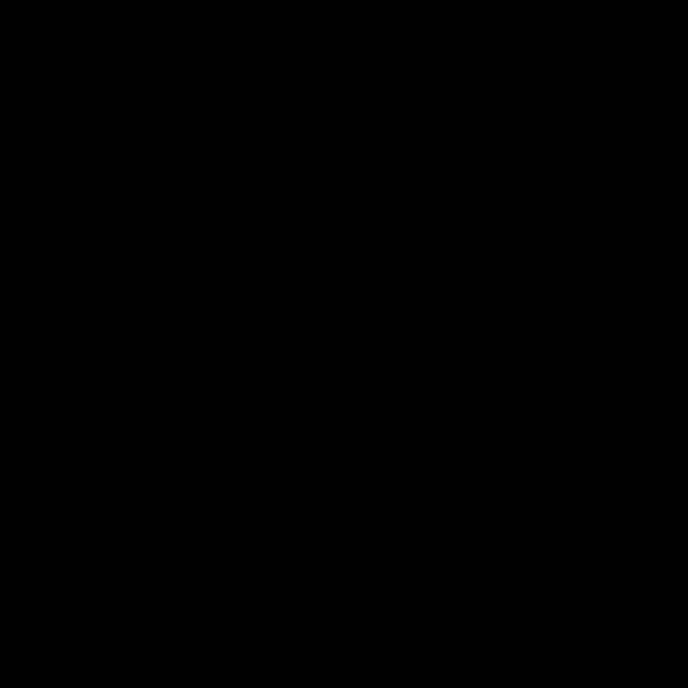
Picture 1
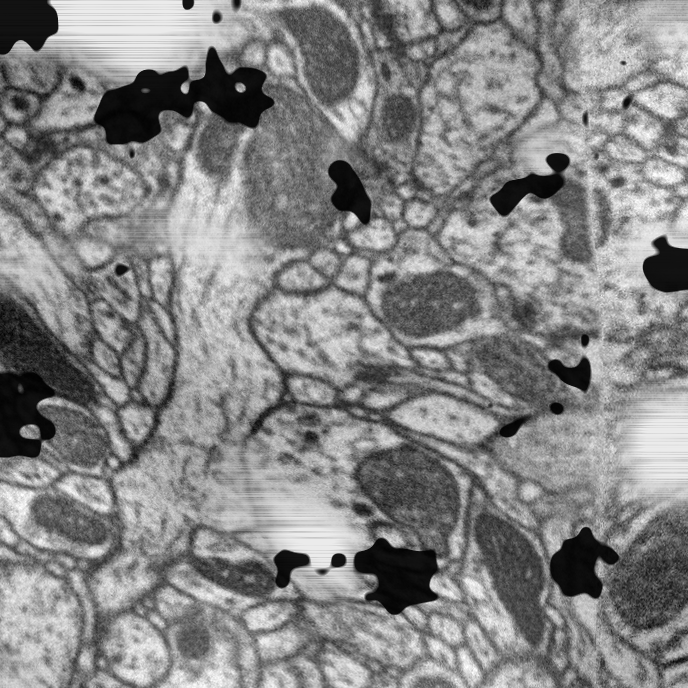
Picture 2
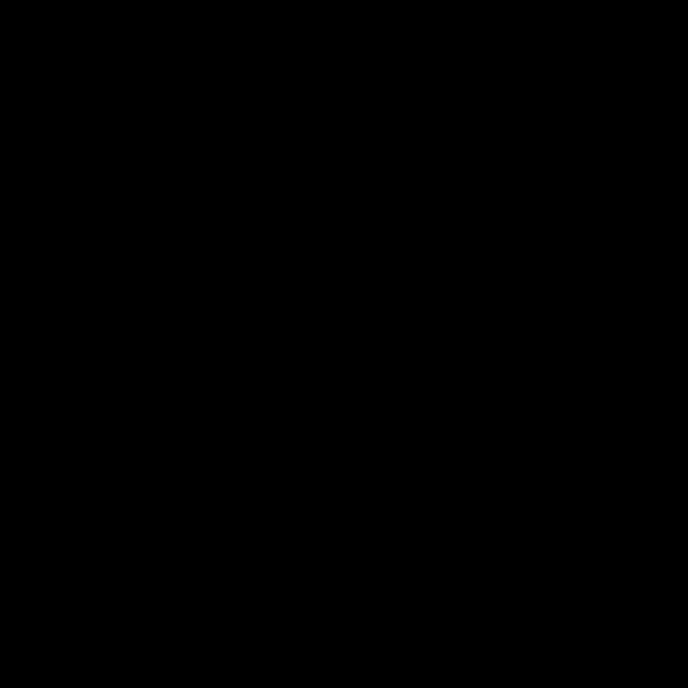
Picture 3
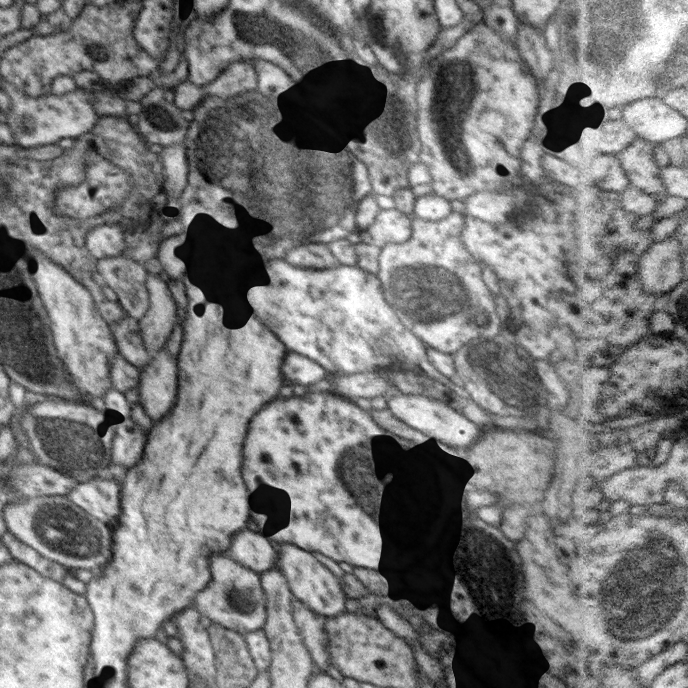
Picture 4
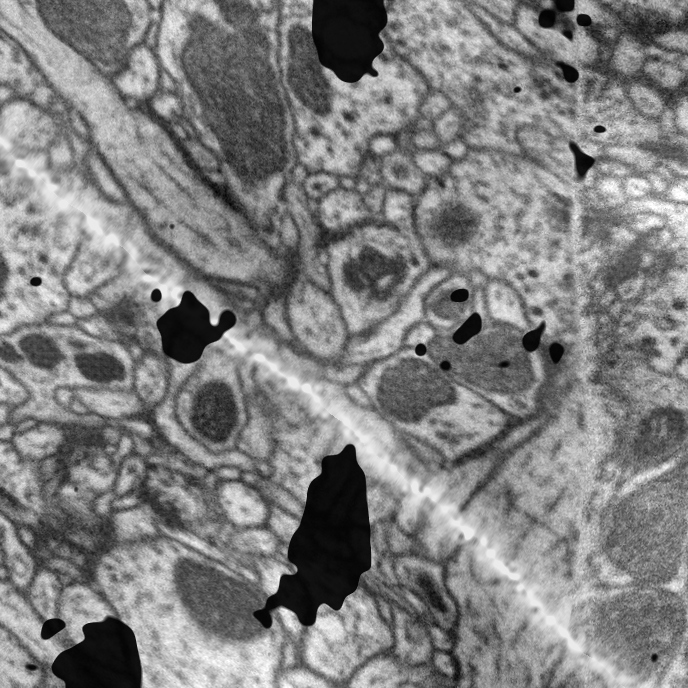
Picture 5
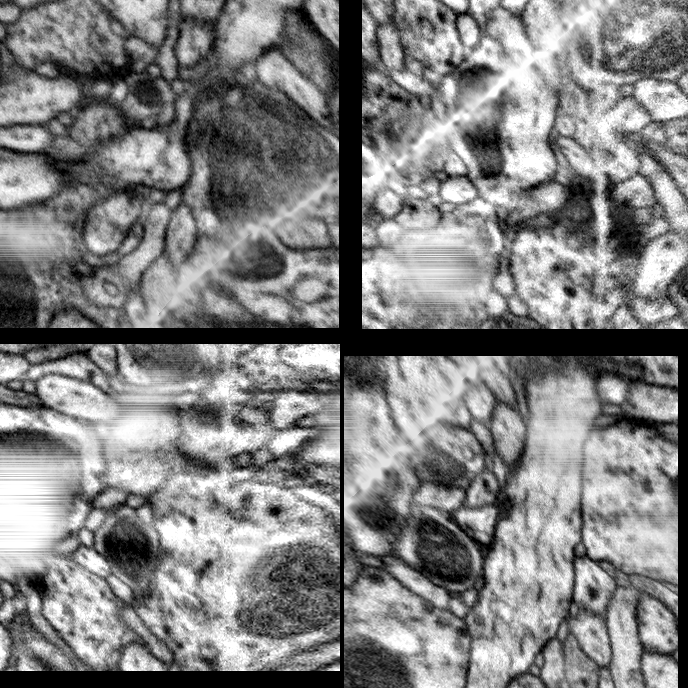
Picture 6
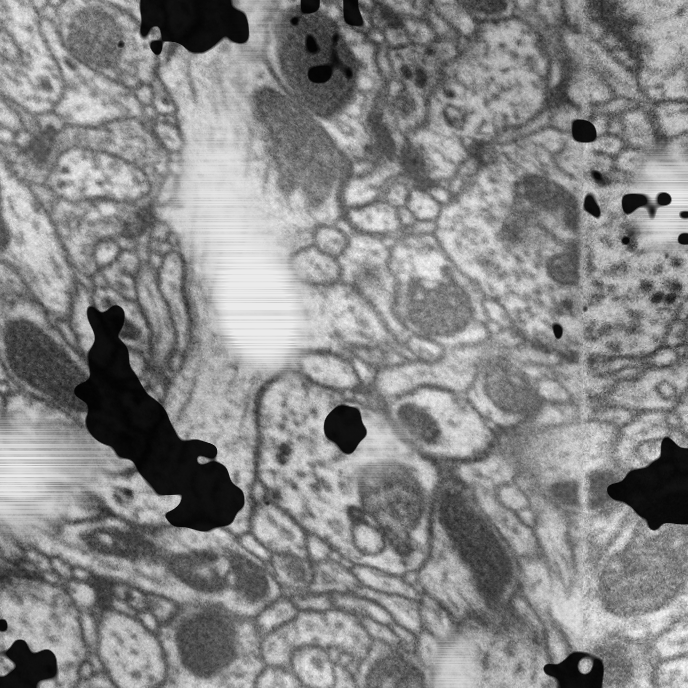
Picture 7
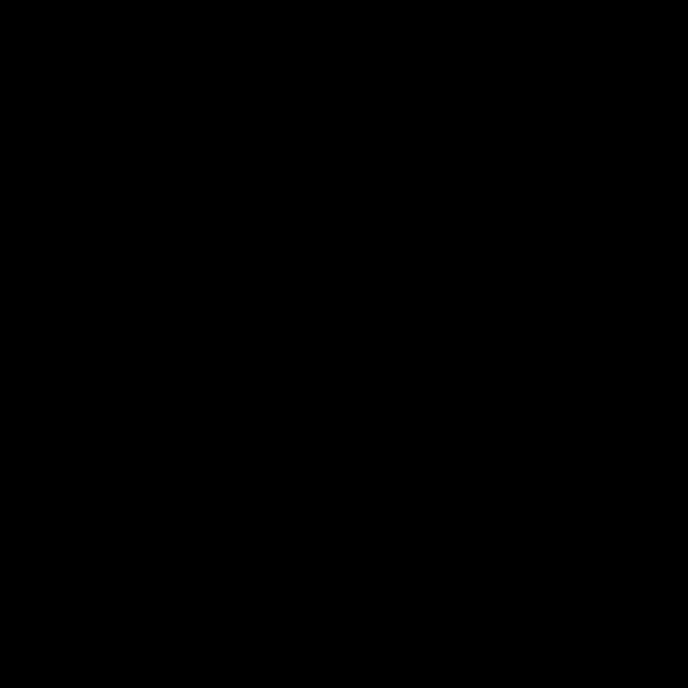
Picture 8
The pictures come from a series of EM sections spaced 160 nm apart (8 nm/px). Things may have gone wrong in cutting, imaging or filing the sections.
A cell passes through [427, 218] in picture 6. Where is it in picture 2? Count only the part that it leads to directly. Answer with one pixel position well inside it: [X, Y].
[378, 234]

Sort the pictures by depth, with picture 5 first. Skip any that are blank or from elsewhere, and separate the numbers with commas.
5, 7, 2, 4, 6

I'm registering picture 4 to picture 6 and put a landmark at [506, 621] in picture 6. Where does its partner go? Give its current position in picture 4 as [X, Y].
[138, 595]

